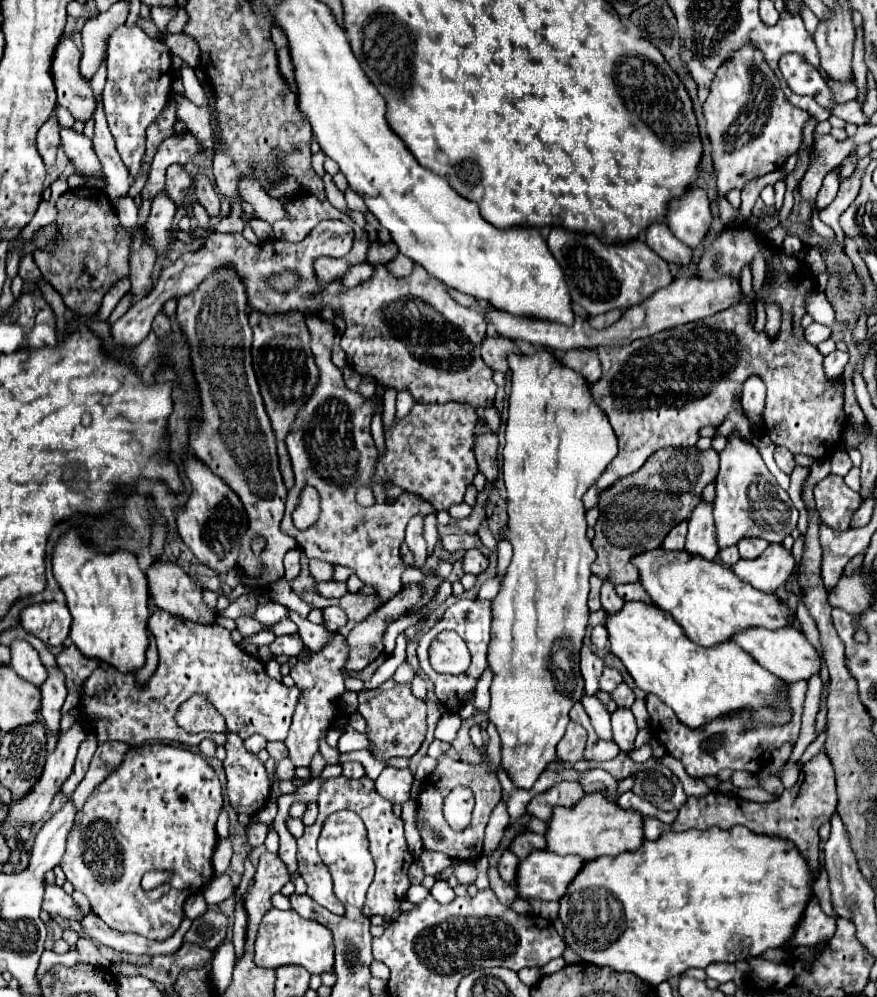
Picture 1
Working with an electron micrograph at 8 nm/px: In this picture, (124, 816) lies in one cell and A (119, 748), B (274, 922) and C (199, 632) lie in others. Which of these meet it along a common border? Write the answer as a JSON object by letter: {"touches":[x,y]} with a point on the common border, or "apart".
{"A":{"touches":[105,778]},"B":"apart","C":{"touches":[164,742]}}

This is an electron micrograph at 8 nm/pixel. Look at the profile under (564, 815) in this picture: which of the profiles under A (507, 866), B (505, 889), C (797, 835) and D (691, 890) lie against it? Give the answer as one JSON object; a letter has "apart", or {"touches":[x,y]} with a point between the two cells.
{"A":"apart","B":"apart","C":{"touches":[642,827]},"D":{"touches":[617,854]}}

